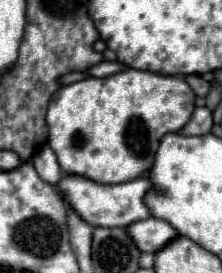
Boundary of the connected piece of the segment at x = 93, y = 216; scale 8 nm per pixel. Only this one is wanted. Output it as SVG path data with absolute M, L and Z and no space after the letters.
M62 176L58 182L58 188L62 194L66 194L70 206L74 212L78 212L88 224L100 226L100 228L118 228L118 226L130 226L138 220L150 218L150 208L144 204L144 196L154 190L154 184L144 176L136 178L132 182L122 184L98 184L82 176Z

